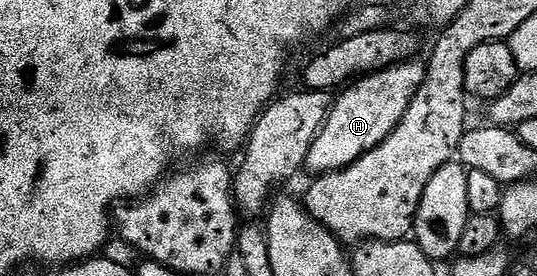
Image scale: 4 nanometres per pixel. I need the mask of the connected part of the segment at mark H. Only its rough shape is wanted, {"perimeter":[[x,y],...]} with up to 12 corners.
{"perimeter":[[413,57],[333,100],[305,170],[352,165],[400,125],[426,80]]}

